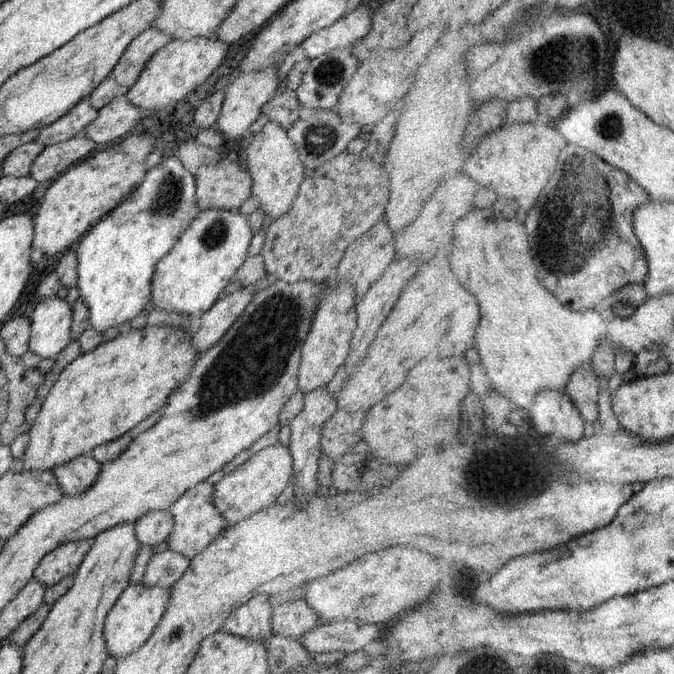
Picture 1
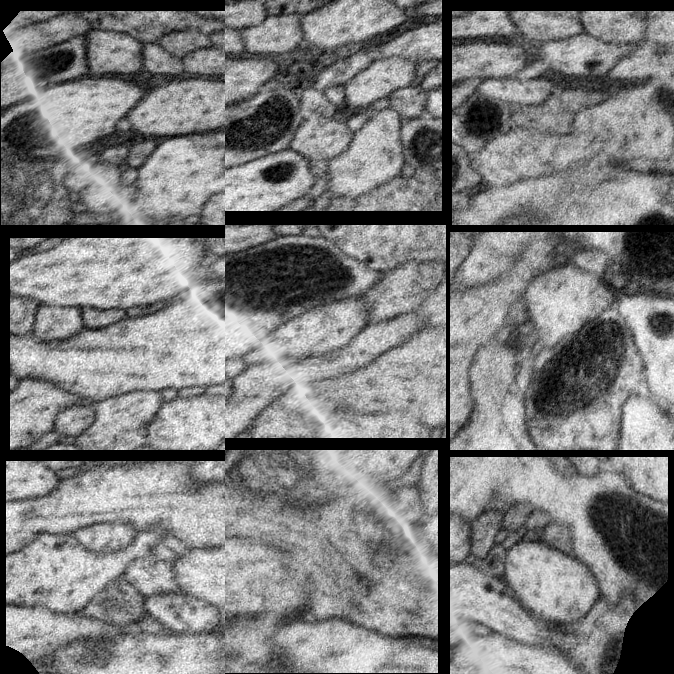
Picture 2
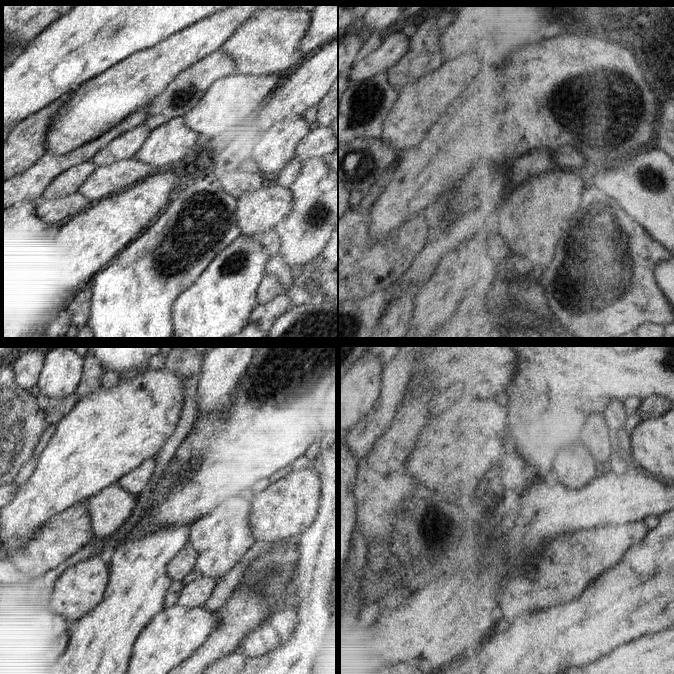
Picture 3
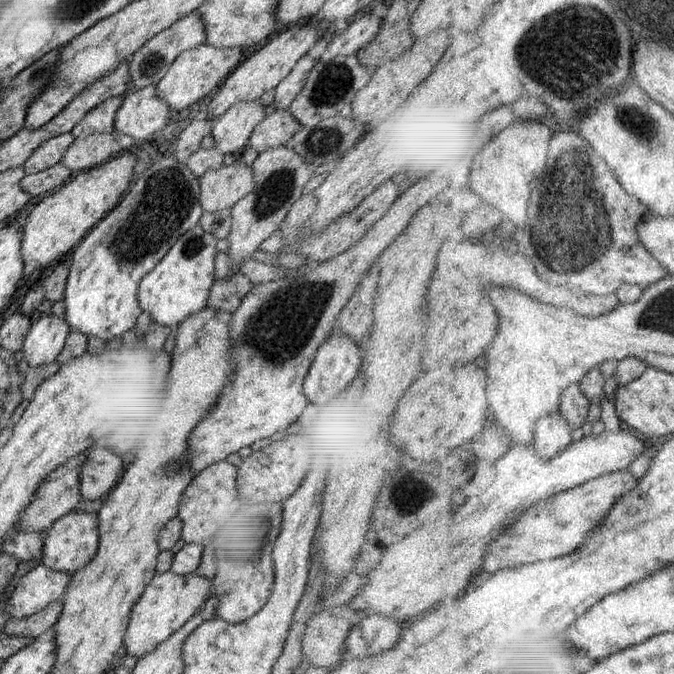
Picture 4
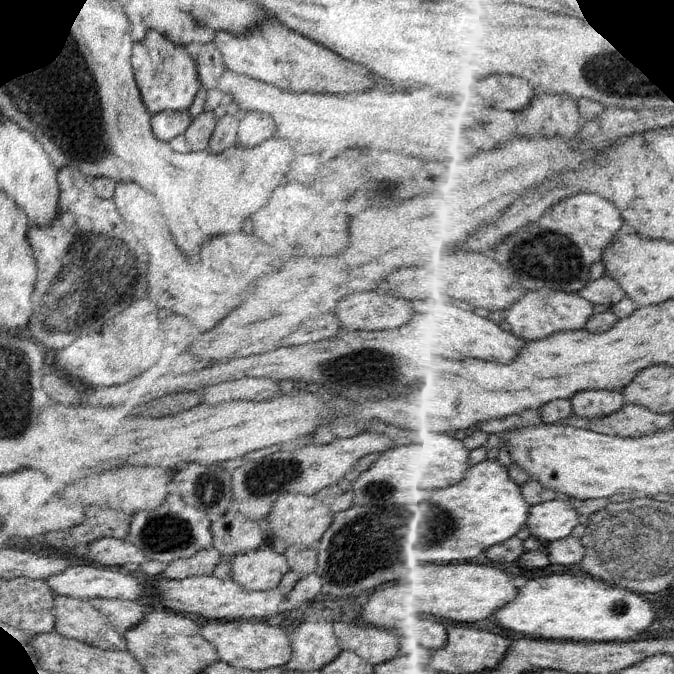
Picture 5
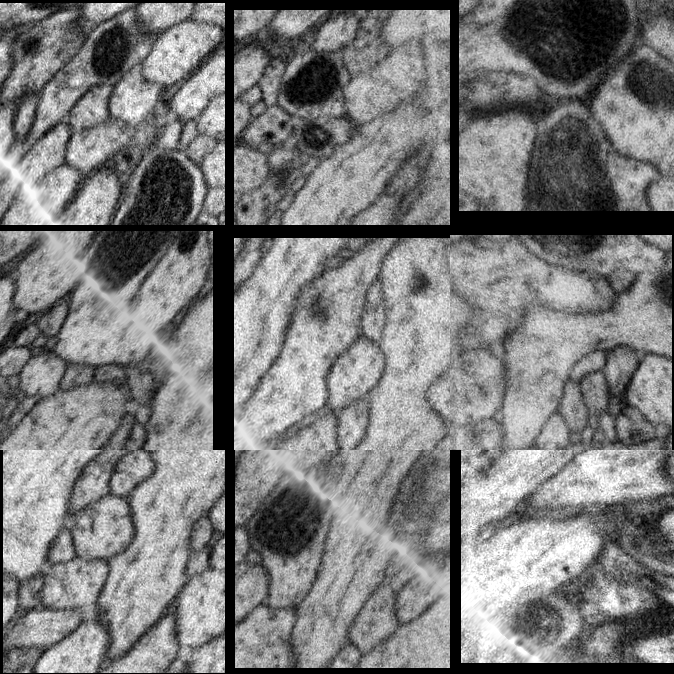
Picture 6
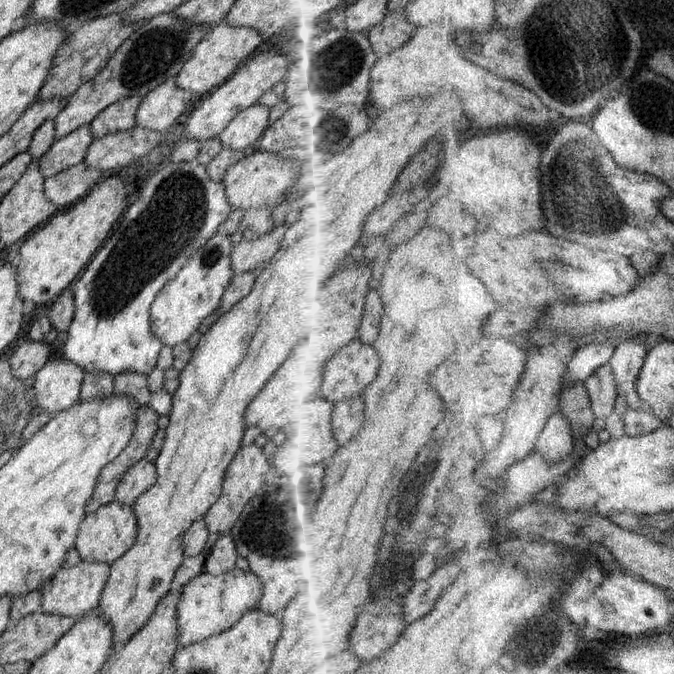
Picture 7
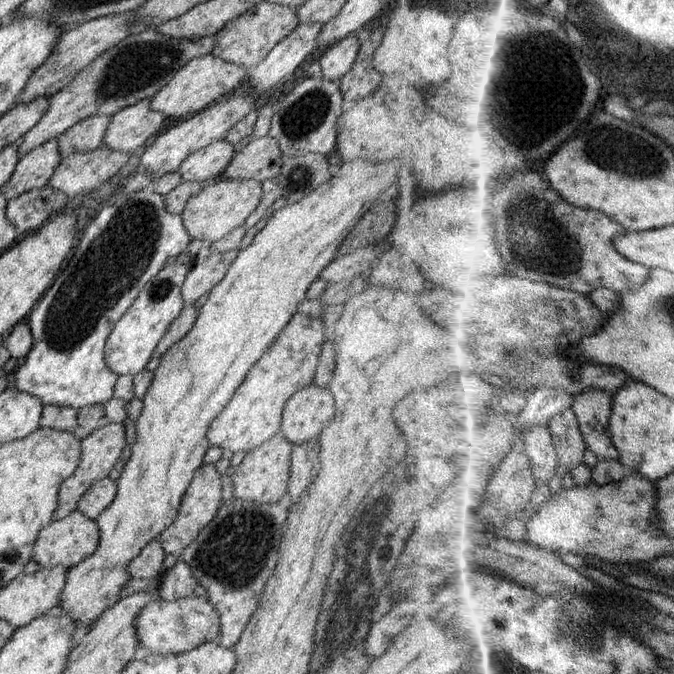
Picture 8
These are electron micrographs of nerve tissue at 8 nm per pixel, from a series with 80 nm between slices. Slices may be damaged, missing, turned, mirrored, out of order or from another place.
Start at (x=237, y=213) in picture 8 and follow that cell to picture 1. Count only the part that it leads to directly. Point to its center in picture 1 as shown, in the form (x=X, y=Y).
(x=222, y=187)

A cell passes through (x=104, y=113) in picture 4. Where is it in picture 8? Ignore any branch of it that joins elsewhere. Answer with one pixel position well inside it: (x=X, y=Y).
(x=89, y=135)

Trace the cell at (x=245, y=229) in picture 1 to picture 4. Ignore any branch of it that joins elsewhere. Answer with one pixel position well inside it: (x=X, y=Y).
(x=180, y=284)

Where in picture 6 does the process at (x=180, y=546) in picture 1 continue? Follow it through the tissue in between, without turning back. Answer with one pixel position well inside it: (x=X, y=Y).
(x=261, y=468)

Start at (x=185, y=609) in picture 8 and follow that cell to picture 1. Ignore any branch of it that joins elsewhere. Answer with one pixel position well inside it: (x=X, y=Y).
(x=132, y=622)

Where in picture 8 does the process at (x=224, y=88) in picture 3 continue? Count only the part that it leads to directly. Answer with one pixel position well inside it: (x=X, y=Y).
(x=203, y=81)

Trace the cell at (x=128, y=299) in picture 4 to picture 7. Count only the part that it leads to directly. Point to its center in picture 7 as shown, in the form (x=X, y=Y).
(x=180, y=210)

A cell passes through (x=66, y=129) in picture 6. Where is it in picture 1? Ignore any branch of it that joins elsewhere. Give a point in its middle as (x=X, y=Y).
(x=18, y=164)

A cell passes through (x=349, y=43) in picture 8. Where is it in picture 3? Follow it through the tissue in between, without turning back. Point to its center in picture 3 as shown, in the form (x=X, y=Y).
(x=393, y=47)

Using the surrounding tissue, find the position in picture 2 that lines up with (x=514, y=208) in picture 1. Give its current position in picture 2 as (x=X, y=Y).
(x=545, y=335)

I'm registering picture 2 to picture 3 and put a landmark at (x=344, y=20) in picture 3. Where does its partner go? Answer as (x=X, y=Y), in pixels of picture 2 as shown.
(x=510, y=39)

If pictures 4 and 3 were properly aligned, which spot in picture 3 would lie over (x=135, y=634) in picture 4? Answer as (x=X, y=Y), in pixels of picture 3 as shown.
(x=144, y=668)

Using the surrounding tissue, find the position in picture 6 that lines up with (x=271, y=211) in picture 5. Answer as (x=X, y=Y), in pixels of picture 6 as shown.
(x=487, y=375)

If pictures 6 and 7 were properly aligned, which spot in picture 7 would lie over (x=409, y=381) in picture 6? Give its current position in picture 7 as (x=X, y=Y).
(x=404, y=366)

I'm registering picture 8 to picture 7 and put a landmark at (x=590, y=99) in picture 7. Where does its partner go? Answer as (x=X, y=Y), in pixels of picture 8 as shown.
(x=544, y=139)

